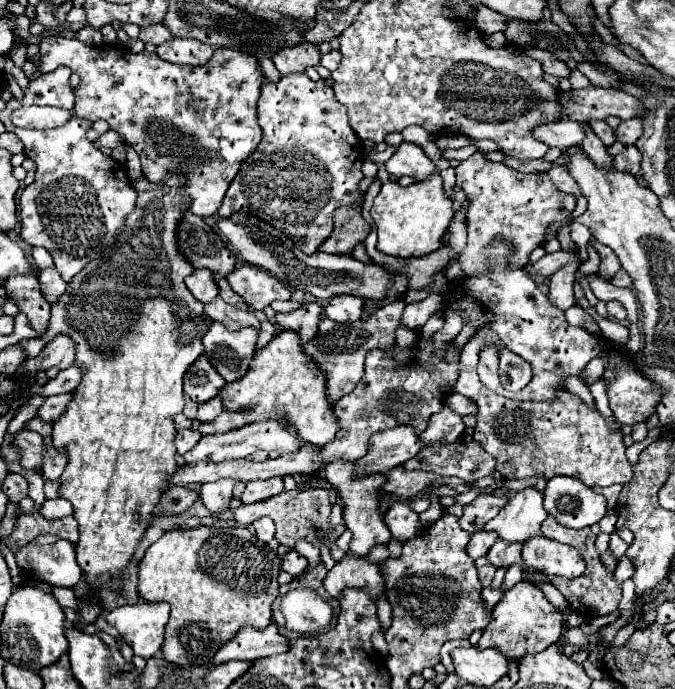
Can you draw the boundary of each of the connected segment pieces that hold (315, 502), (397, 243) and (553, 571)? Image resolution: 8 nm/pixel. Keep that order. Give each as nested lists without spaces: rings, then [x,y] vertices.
[[[308,488],[308,490],[292,490],[292,492],[280,492],[268,500],[260,500],[256,504],[240,504],[234,508],[234,520],[242,526],[250,526],[256,518],[270,516],[276,524],[276,540],[284,546],[294,546],[296,540],[306,538],[310,530],[316,532],[326,532],[330,530],[330,502],[328,502],[328,492],[324,488]]]
[[[408,126],[402,130],[402,136],[404,140],[418,144],[430,159],[438,162],[438,167],[428,180],[416,182],[406,188],[400,186],[398,182],[384,182],[370,214],[376,222],[376,232],[378,232],[376,248],[380,252],[396,258],[420,258],[428,256],[430,252],[436,252],[442,246],[442,238],[454,216],[452,200],[446,196],[440,178],[440,171],[450,167],[450,164],[442,159],[440,148],[428,140],[428,132],[422,126]]]
[[[534,536],[524,542],[522,562],[532,564],[536,570],[548,576],[578,578],[586,564],[576,548],[550,540],[546,536]]]

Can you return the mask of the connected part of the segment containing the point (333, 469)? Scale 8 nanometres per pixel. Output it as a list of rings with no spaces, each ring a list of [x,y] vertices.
[[[340,462],[340,464],[332,464],[326,470],[326,480],[336,488],[338,496],[344,500],[344,524],[346,528],[352,532],[352,542],[348,548],[350,556],[360,556],[364,558],[372,546],[378,544],[388,544],[390,542],[390,530],[384,524],[380,510],[378,510],[378,498],[380,498],[380,486],[384,484],[384,476],[376,474],[376,476],[352,476],[352,468],[356,464],[352,462]]]

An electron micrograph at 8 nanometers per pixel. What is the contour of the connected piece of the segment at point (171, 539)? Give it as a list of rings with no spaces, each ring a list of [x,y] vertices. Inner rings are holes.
[[[198,526],[196,530],[172,530],[154,542],[138,566],[138,594],[146,602],[168,602],[172,606],[162,644],[162,658],[178,666],[210,664],[222,644],[232,640],[242,626],[264,630],[272,622],[272,602],[278,596],[278,574],[282,558],[256,538],[248,528]]]

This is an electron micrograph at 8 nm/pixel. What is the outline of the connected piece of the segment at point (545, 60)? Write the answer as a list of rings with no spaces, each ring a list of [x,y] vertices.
[[[525,47],[524,50],[527,50],[527,54],[530,57],[538,60],[538,62],[542,64],[542,70],[544,70],[546,74],[552,74],[552,76],[558,76],[558,78],[570,78],[570,72],[572,72],[572,70],[570,70],[562,60],[554,58],[552,52],[546,52],[546,50],[540,48],[529,47]]]

